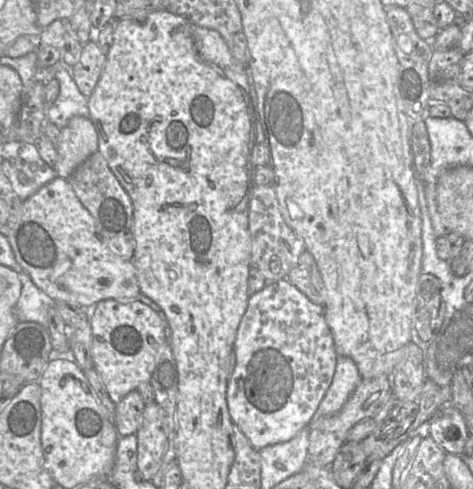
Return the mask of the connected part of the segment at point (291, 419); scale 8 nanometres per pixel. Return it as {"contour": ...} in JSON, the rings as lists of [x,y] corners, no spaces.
{"contour":[[[286,278],[275,282],[267,282],[262,290],[249,296],[246,311],[243,314],[237,329],[233,351],[236,355],[236,364],[230,374],[227,385],[227,408],[232,422],[241,429],[243,434],[249,440],[250,444],[259,451],[269,445],[287,442],[294,438],[303,428],[308,427],[320,402],[322,401],[327,389],[332,382],[332,378],[335,372],[336,360],[338,357],[335,350],[333,336],[325,320],[323,306],[312,302]]]}

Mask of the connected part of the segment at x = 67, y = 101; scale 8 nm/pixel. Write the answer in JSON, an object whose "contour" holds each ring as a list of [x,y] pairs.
{"contour":[[[53,65],[47,68],[37,68],[35,82],[43,82],[46,85],[52,79],[59,82],[60,91],[57,99],[47,111],[47,121],[63,129],[75,116],[90,118],[88,98],[80,92],[69,72],[55,68]]]}

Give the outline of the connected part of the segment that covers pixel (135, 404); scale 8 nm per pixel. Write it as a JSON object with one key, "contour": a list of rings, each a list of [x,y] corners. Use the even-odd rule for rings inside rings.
{"contour":[[[129,392],[116,404],[114,424],[120,437],[135,434],[139,429],[146,405],[138,392]]]}

